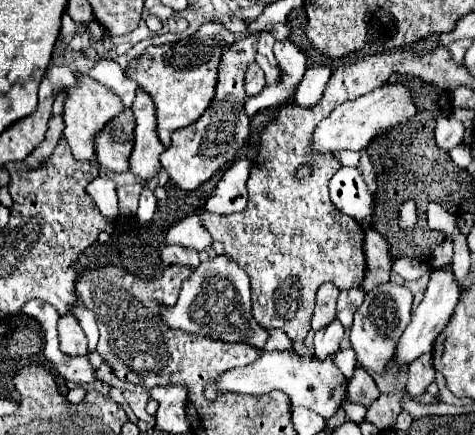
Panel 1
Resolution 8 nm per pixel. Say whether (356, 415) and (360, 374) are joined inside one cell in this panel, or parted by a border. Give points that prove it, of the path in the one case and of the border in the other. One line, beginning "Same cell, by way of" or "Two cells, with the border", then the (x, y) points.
Two cells, with the border (346, 396), (348, 397), (348, 400), (351, 400), (353, 403), (358, 403), (368, 408)

